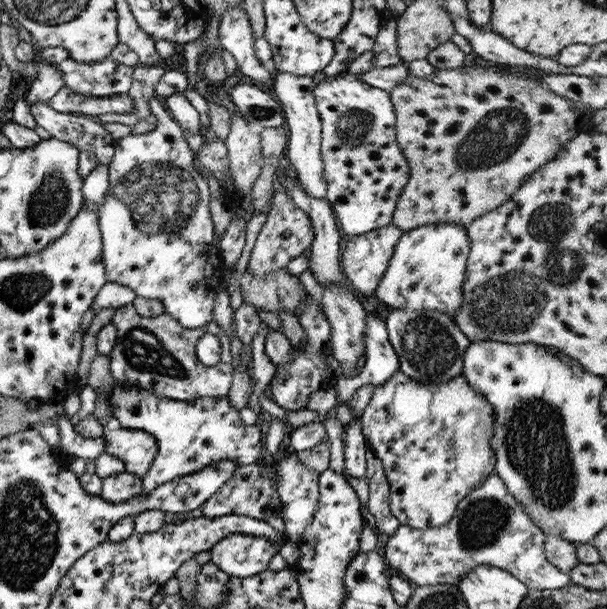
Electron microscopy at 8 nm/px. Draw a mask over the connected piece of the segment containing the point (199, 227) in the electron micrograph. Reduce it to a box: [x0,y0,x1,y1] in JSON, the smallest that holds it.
[98,96,222,330]

